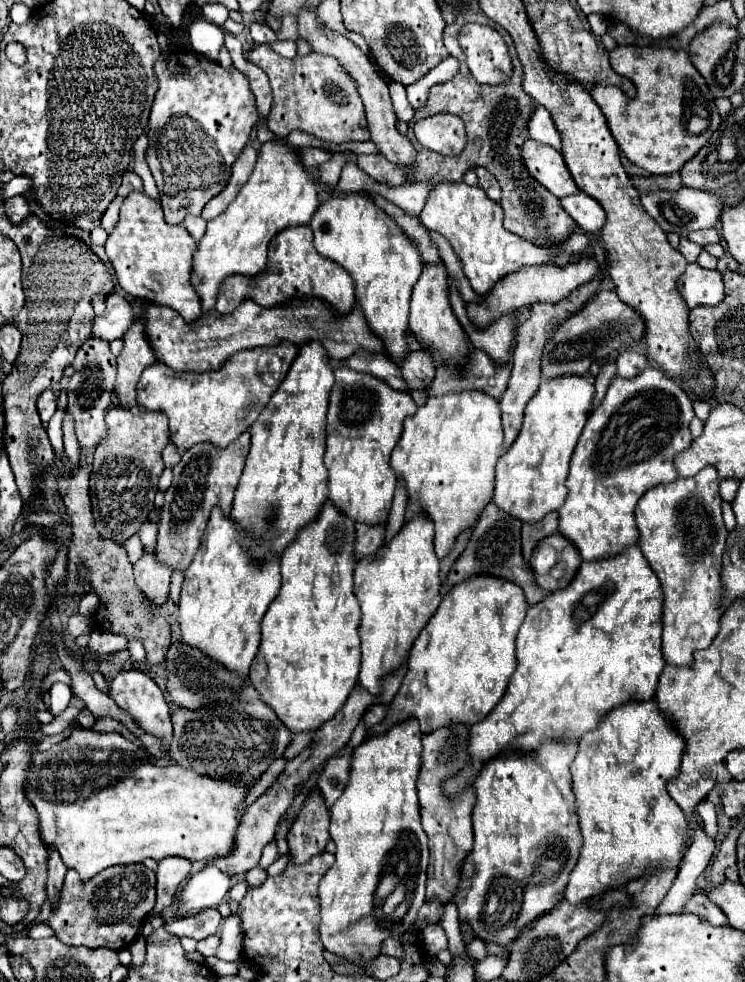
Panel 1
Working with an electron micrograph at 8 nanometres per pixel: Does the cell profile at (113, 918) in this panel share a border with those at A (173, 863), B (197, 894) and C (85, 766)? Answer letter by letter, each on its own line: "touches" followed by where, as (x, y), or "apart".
A: touches (155, 892)
B: apart
C: touches (101, 870)

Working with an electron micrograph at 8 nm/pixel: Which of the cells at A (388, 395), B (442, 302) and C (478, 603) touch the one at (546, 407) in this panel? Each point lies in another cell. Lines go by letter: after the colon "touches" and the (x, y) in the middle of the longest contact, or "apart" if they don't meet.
A: apart
B: apart
C: apart

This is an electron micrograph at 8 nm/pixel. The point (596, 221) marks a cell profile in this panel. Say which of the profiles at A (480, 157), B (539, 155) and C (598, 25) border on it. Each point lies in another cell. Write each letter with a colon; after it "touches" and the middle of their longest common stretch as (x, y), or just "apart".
A: touches (567, 212)
B: touches (569, 195)
C: apart

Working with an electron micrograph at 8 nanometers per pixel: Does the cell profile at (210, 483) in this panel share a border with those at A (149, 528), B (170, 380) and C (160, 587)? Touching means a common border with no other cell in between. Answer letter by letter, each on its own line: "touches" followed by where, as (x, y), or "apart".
A: touches (158, 527)
B: touches (214, 443)
C: touches (163, 561)

